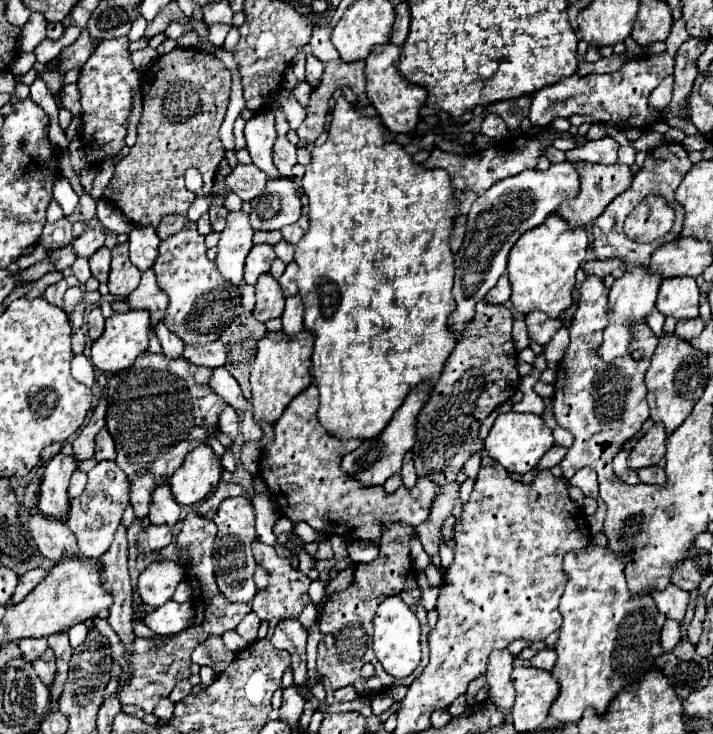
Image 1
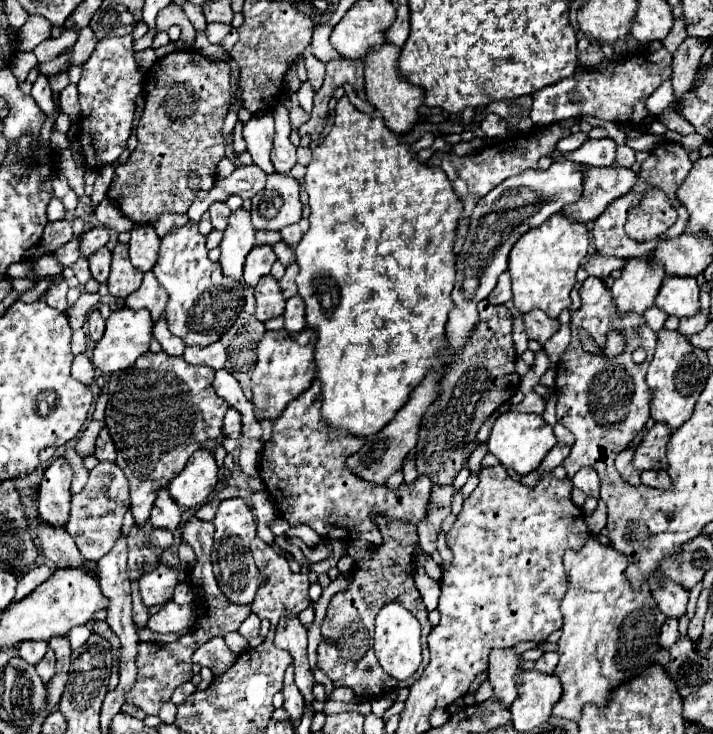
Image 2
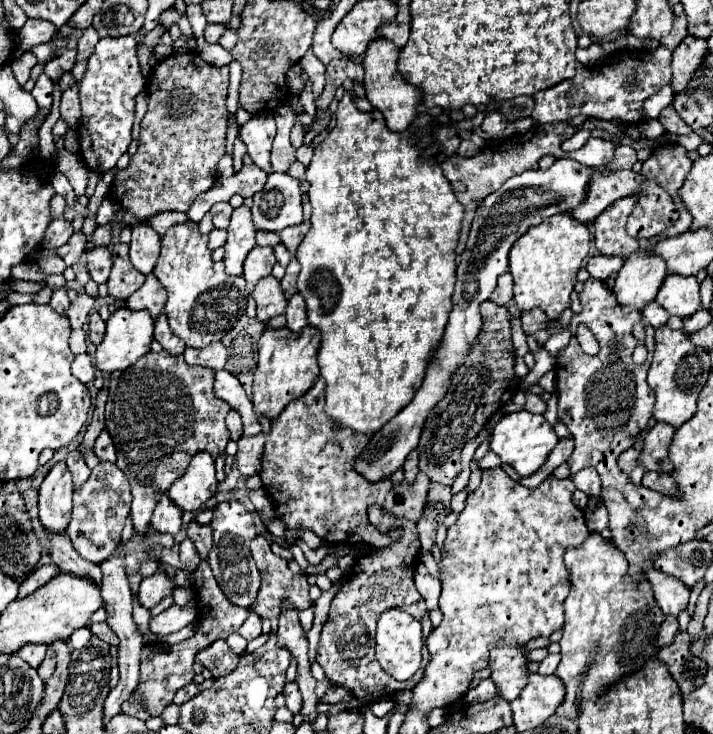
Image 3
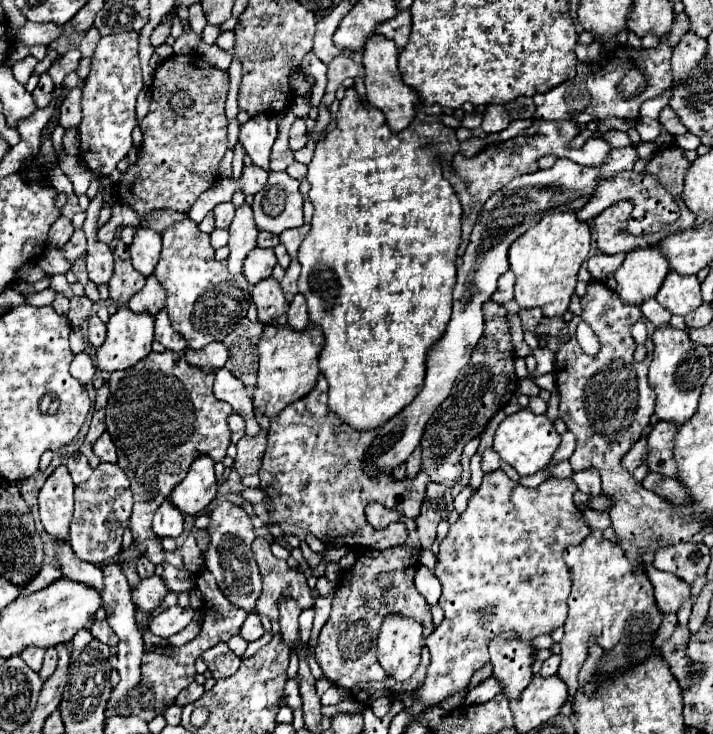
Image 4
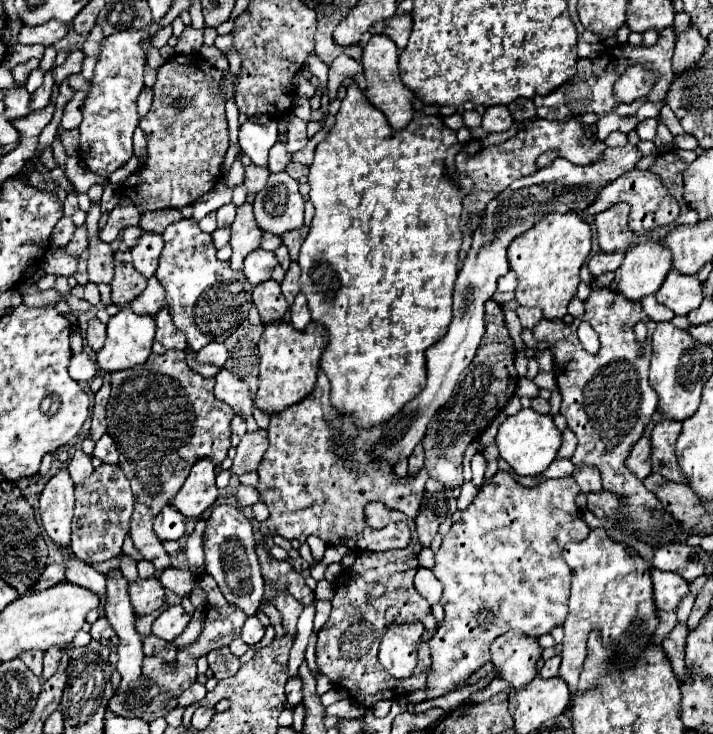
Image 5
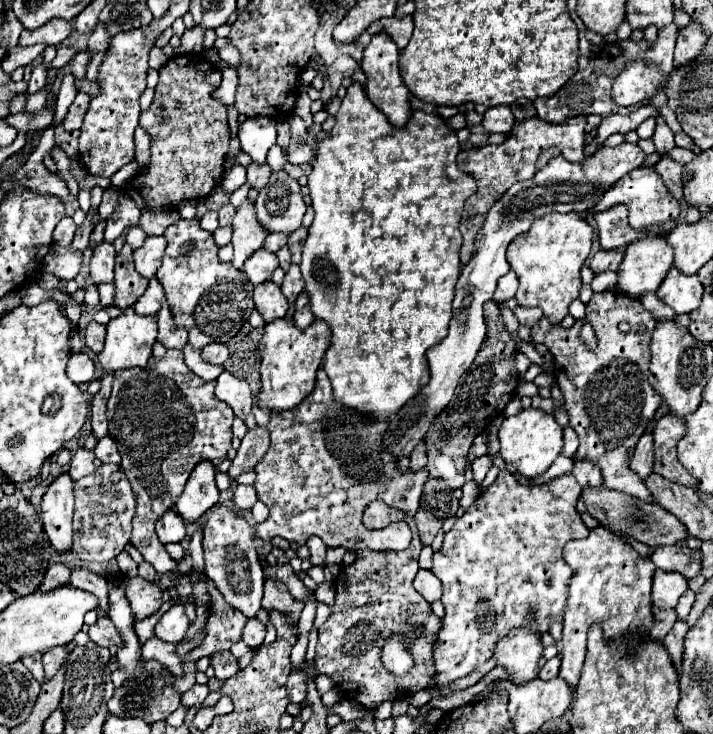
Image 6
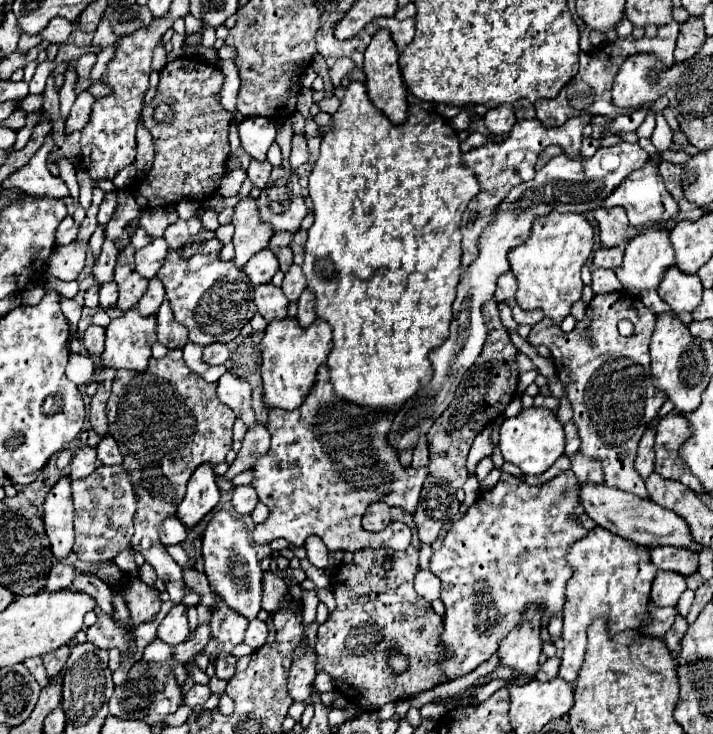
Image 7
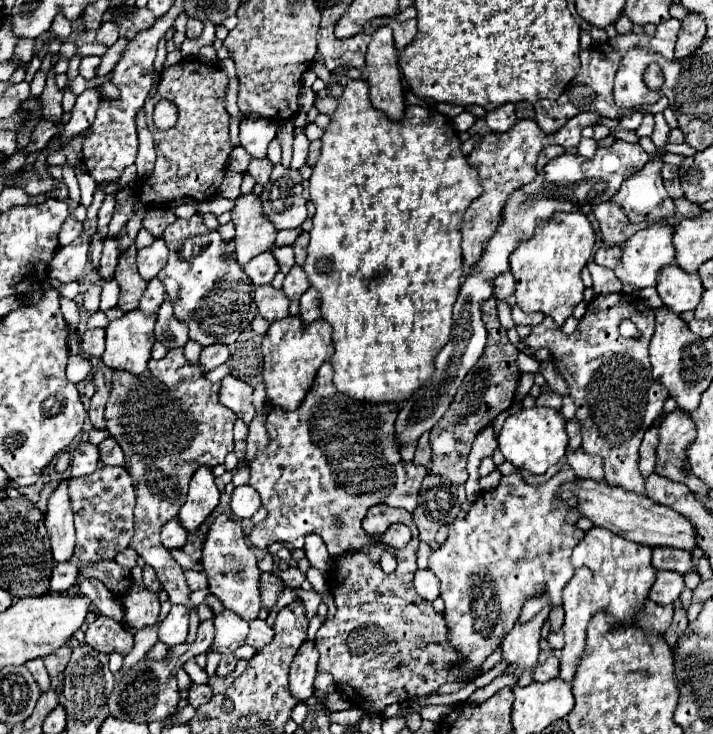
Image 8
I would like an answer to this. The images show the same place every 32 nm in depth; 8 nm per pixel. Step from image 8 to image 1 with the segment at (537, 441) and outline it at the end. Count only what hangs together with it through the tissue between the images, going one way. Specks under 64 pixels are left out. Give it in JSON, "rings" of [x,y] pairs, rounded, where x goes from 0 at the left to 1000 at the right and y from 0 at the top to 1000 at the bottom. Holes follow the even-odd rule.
{"rings":[[[710,561],[701,564],[693,572],[693,580],[684,591],[684,597],[679,599],[679,613],[698,629],[704,632],[712,643],[724,643],[724,646],[738,646],[743,643],[749,635],[755,635],[757,624],[766,619],[766,613],[771,613],[777,608],[777,594],[774,594],[774,583],[766,580],[766,575],[760,572],[760,567],[752,564],[727,564],[727,561]]]}

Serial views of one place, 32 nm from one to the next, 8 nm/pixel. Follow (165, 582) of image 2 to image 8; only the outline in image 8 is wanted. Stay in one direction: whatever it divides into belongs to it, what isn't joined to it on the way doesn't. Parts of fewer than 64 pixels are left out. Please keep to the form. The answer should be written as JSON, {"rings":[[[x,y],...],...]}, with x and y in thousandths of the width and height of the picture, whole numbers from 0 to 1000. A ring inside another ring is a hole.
{"rings":[[[185,796],[180,809],[171,815],[171,826],[177,831],[174,850],[180,856],[196,858],[205,853],[216,853],[222,847],[224,820],[222,820],[222,809],[210,804],[196,804],[194,798]]]}

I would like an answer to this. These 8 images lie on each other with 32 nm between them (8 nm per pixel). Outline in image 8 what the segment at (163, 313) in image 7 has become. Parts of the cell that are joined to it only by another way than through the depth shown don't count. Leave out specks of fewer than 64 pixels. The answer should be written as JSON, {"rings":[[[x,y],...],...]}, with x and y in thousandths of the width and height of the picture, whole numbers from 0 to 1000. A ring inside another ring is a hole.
{"rings":[[[233,406],[230,414],[222,422],[222,436],[219,436],[219,463],[227,466],[236,477],[241,474],[255,474],[264,466],[264,441],[247,436],[241,425],[241,411]]]}

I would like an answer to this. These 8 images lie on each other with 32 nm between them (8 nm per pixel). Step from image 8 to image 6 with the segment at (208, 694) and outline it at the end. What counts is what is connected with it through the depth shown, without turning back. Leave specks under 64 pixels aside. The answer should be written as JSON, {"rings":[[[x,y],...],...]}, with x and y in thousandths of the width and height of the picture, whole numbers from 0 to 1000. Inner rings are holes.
{"rings":[[[272,932],[261,946],[255,946],[255,959],[264,962],[264,965],[278,962],[278,959],[286,956],[286,951],[292,948],[292,943],[295,943],[292,935],[286,935],[286,932]]]}

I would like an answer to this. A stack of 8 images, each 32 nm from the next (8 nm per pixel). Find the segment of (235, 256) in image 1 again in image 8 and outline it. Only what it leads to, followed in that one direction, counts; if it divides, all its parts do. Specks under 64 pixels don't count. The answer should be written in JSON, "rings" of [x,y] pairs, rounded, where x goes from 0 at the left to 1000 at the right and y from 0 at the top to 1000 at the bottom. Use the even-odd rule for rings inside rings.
{"rings":[[[359,264],[334,267],[323,294],[331,308],[328,332],[331,332],[334,357],[339,362],[348,360],[356,349],[381,341],[390,313],[367,292],[365,267],[359,267]]]}

